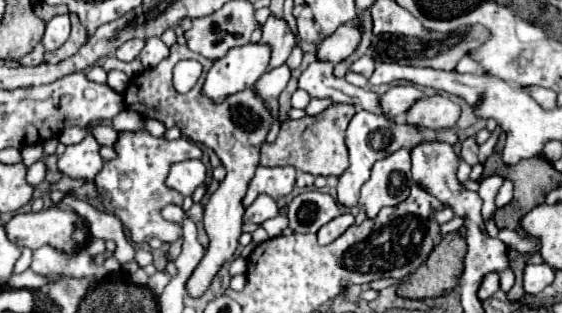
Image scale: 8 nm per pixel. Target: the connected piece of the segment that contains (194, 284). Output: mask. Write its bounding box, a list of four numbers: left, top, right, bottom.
[125,43,271,297]

